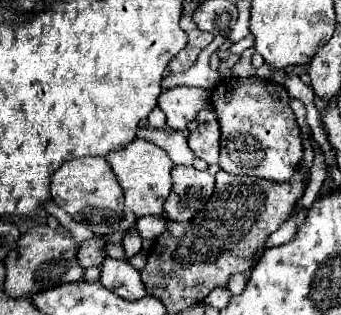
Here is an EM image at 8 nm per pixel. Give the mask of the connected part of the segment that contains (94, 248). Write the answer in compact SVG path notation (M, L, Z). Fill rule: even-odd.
M98 236L92 238L90 242L82 244L78 250L76 250L76 262L82 270L88 270L92 266L100 266L100 262L104 260L104 240L100 240Z

